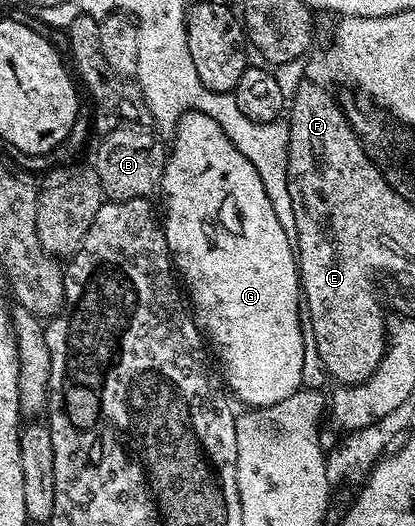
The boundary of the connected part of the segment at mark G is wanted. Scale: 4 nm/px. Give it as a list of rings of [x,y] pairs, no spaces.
[[[198,110],[188,111],[182,114],[172,134],[173,147],[168,147],[159,187],[159,194],[165,197],[163,225],[167,248],[174,256],[177,270],[191,284],[199,324],[209,333],[212,349],[225,365],[223,378],[232,397],[246,402],[249,408],[271,408],[302,389],[303,323],[299,320],[302,292],[294,243],[275,217],[275,208],[267,200],[259,172],[231,144],[211,116]]]

